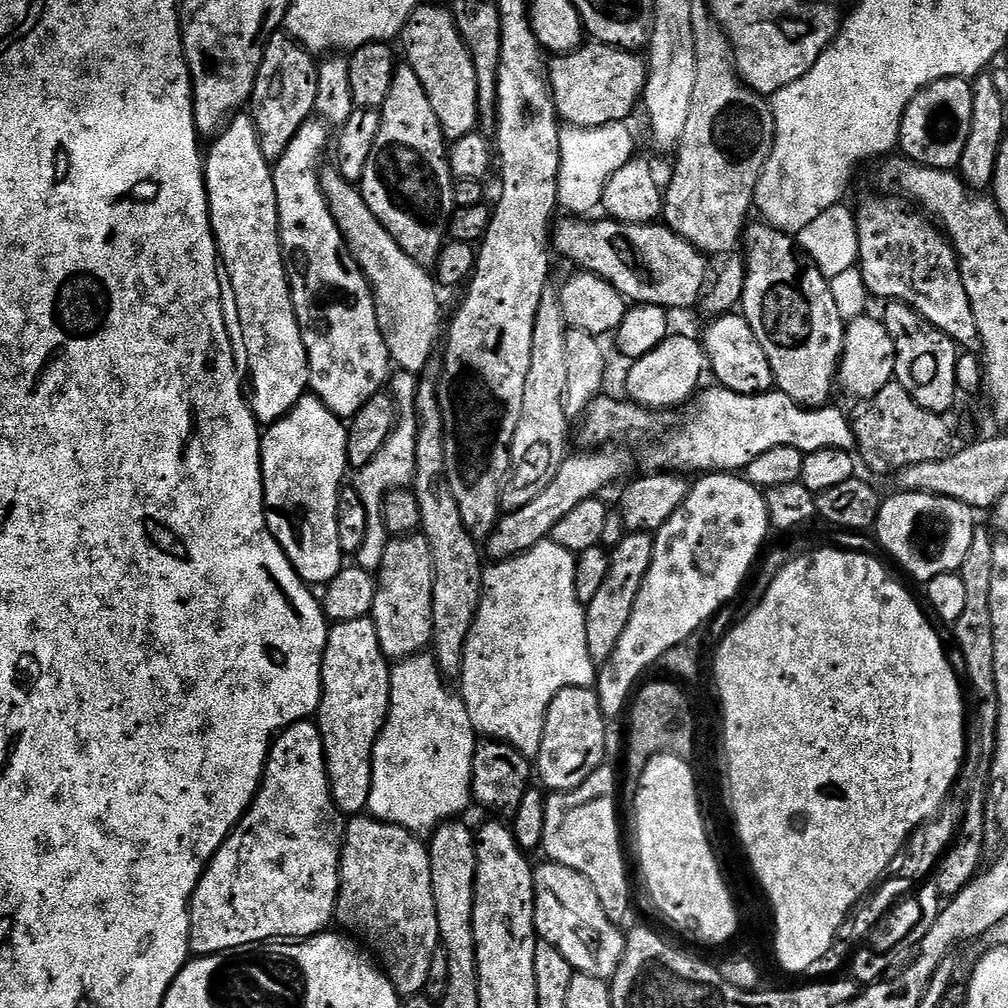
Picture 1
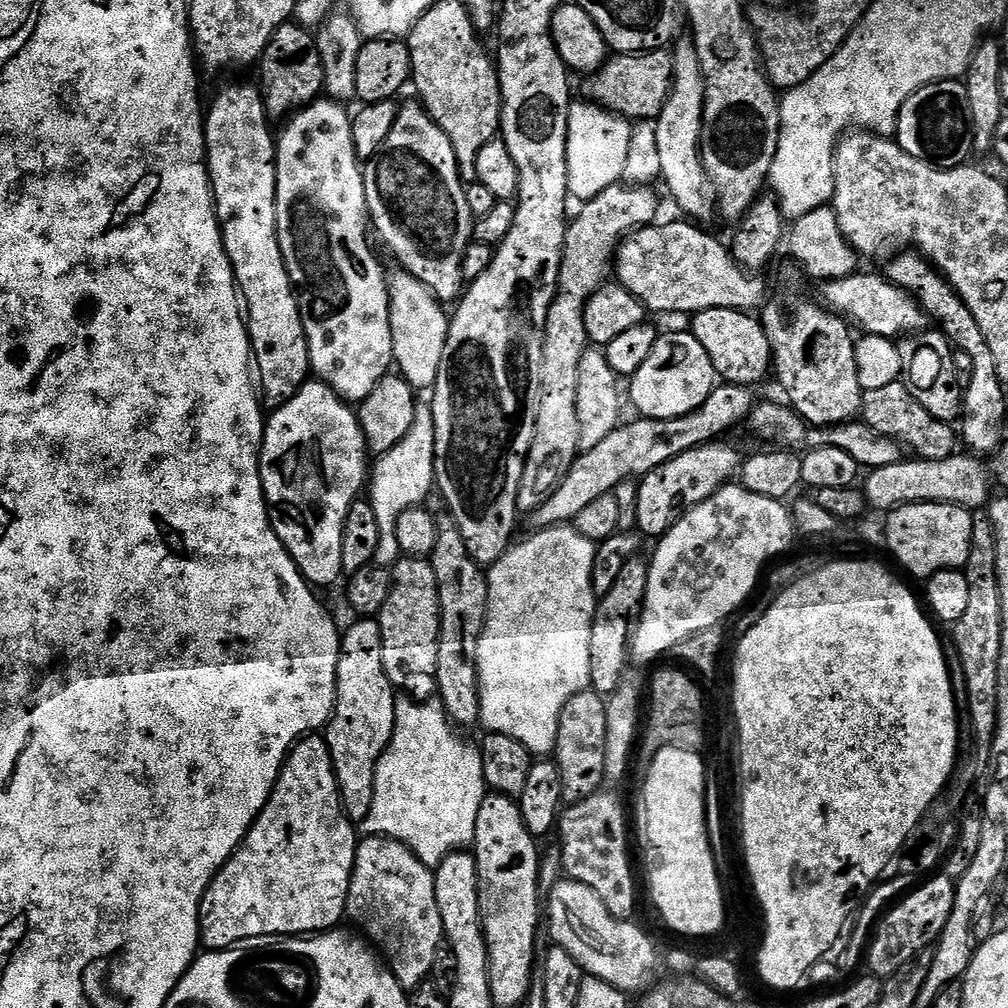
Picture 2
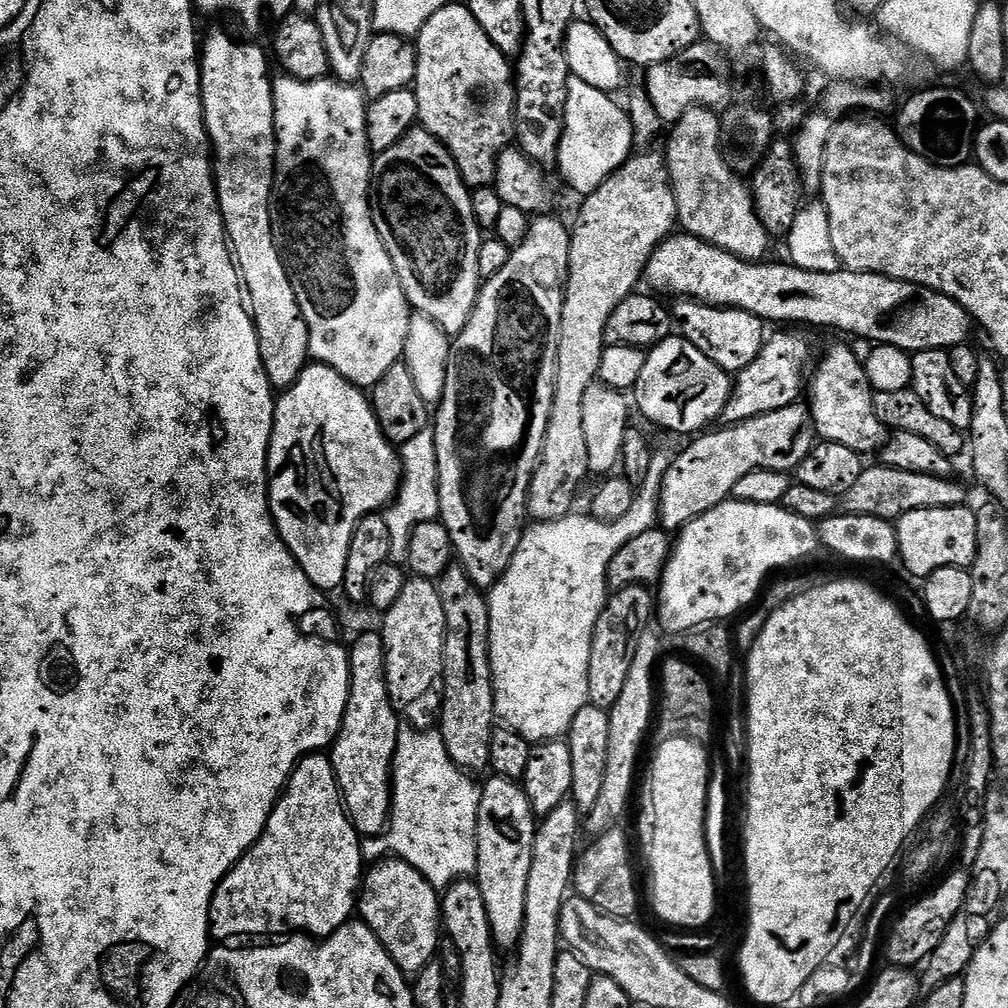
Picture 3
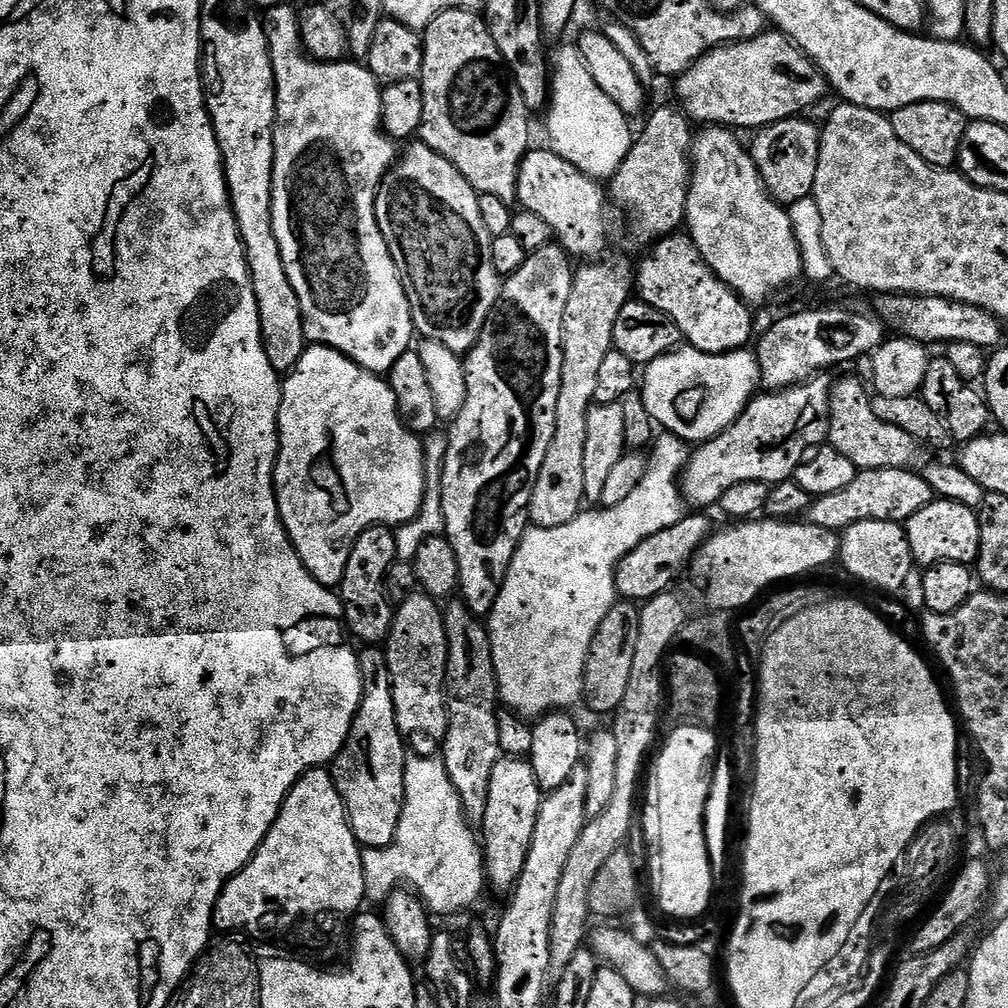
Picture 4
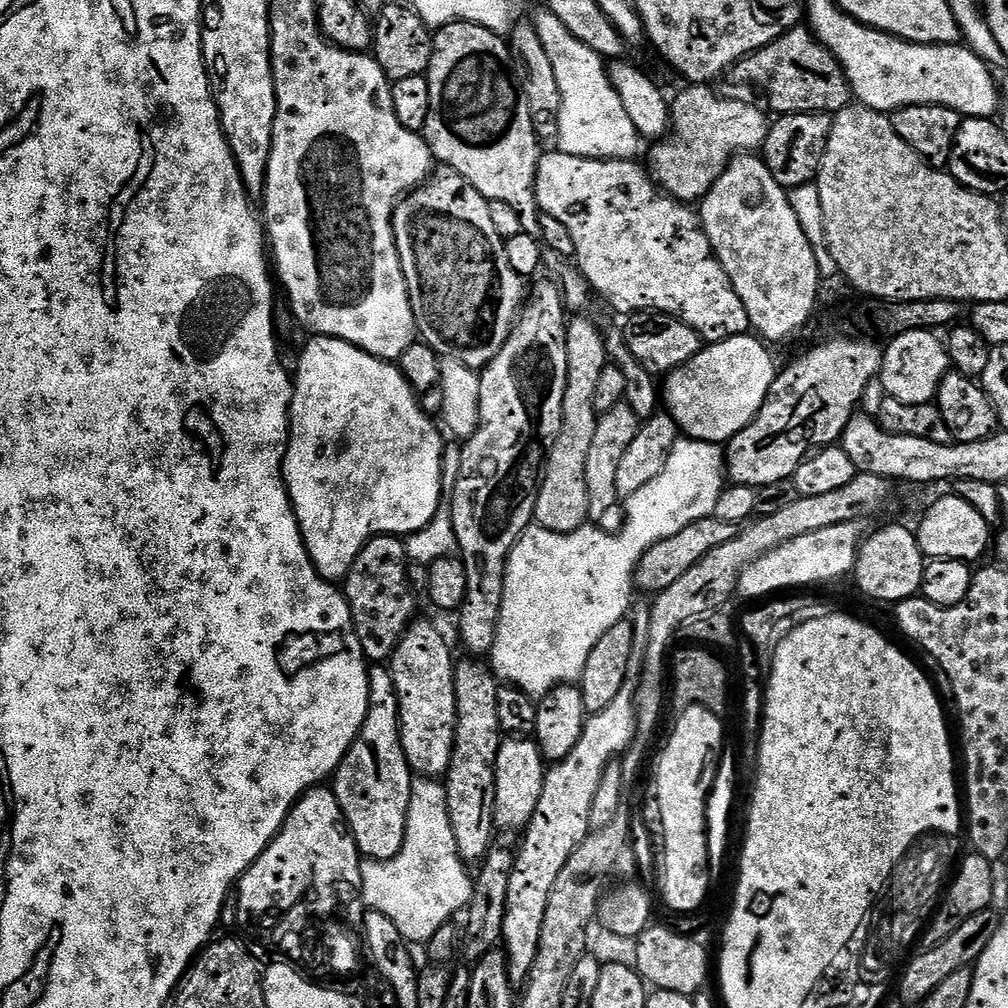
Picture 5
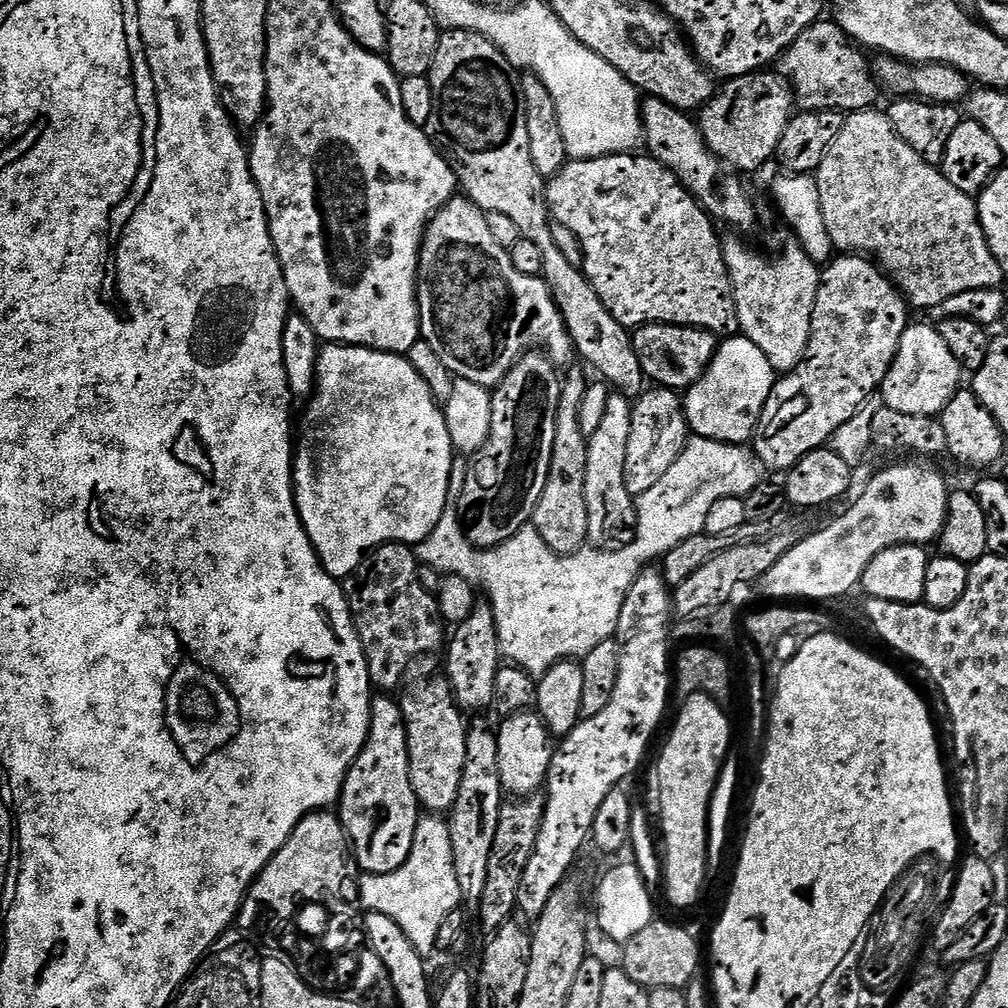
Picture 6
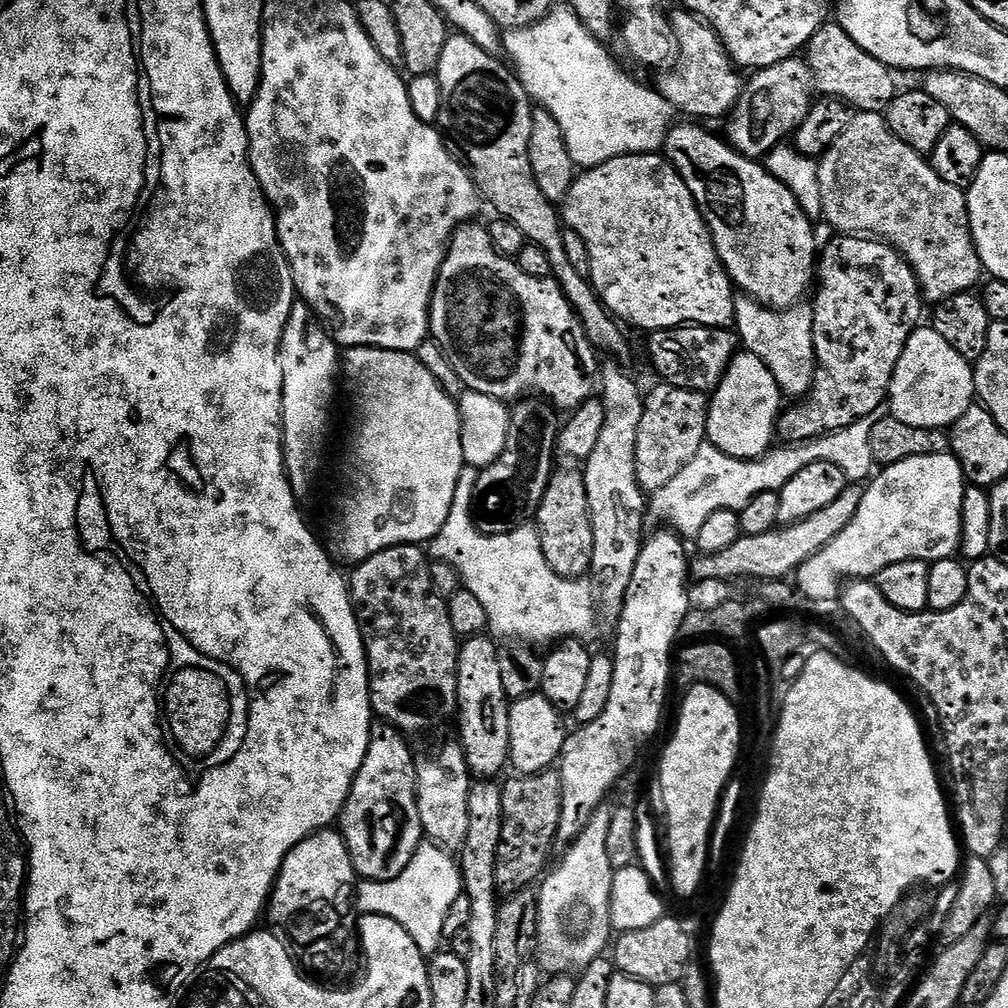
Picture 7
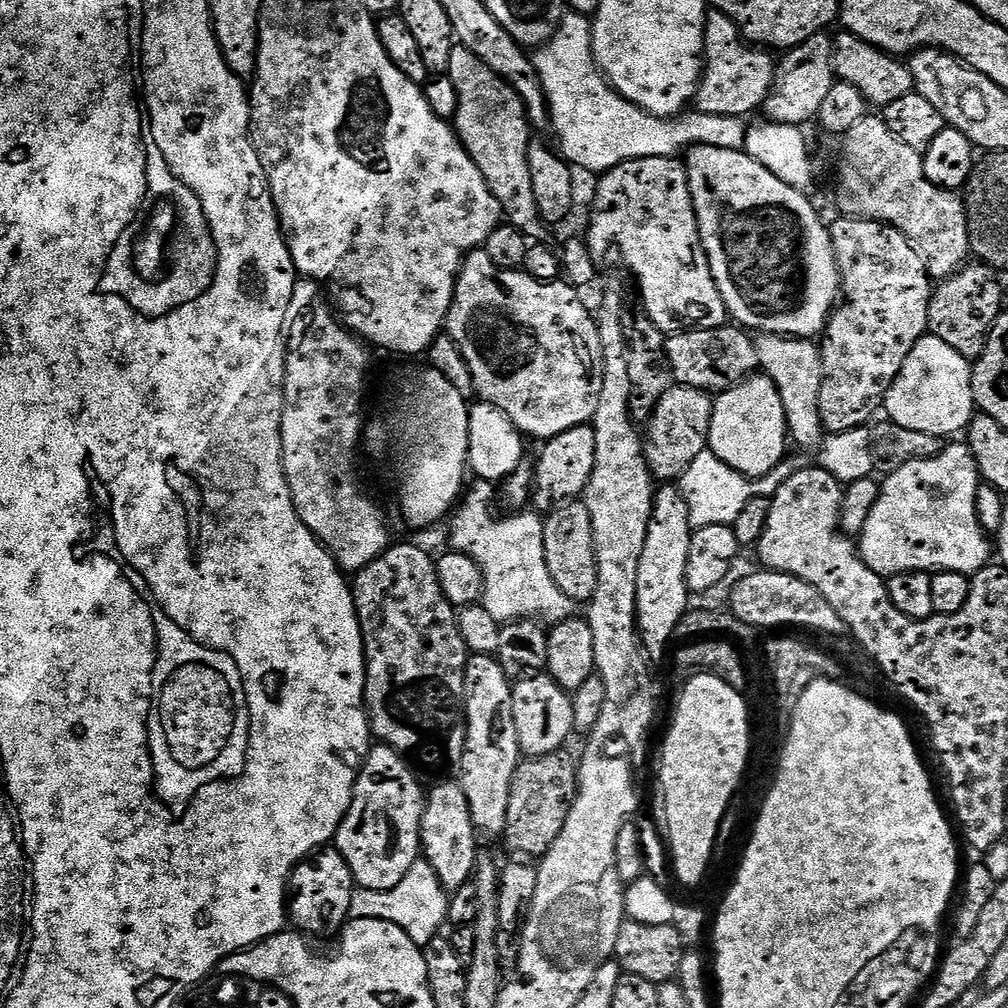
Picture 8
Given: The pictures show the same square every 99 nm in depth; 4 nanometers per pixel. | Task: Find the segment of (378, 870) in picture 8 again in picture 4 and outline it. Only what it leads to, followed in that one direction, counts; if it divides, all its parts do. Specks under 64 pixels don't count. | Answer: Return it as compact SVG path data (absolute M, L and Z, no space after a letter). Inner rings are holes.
M380 646L359 649L362 698L350 726L348 741L330 765L338 794L348 815L348 824L364 848L385 848L394 842L404 805L406 740L398 730L394 714L392 675L388 654Z

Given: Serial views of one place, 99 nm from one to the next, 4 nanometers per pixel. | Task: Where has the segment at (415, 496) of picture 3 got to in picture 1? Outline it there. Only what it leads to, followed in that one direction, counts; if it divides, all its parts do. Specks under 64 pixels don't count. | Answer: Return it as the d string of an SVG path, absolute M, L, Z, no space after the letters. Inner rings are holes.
M397 371L390 380L390 395L396 404L396 425L392 427L390 438L374 454L374 458L366 467L359 469L360 476L354 481L356 493L362 498L362 506L366 510L366 526L364 537L354 553L355 567L375 573L382 562L382 554L386 554L386 546L390 539L384 519L382 506L385 492L393 492L396 488L407 488L411 485L416 473L416 439L418 438L418 422L416 421L416 399L420 380L417 373Z

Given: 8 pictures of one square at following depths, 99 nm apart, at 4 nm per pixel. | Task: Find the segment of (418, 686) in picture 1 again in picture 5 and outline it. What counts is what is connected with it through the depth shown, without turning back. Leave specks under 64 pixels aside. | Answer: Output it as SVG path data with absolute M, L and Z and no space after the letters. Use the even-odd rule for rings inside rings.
M413 779L402 850L389 860L365 859L360 873L365 894L363 907L386 914L409 945L427 945L443 924L467 909L474 880L469 865L458 854L458 842L454 842L454 826L450 826L446 806L446 790L439 779Z

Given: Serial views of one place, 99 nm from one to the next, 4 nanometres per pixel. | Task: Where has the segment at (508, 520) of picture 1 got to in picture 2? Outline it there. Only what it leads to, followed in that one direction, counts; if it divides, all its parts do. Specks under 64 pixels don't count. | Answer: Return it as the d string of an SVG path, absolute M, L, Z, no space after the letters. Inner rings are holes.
M724 382L713 388L706 402L698 406L698 410L685 416L669 420L636 418L633 424L621 423L610 434L606 434L606 438L598 442L594 450L577 455L566 478L560 480L560 485L553 490L550 498L530 513L531 527L539 530L571 525L584 507L611 494L623 480L645 476L658 466L670 462L670 458L686 454L686 450L719 441L723 432L730 431L735 424L743 425L747 421L758 400L752 392L755 391L751 387Z

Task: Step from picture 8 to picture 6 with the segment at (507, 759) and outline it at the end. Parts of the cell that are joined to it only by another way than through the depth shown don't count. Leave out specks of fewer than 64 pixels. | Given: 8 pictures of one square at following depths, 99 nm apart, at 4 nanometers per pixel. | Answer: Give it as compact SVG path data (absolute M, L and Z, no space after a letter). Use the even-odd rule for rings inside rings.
M478 602L474 610L470 610L470 618L466 622L455 625L453 634L446 644L448 652L448 669L446 675L452 683L452 695L461 709L484 708L495 701L494 678L502 667L500 643L498 642L498 626L494 618L494 610L487 602Z

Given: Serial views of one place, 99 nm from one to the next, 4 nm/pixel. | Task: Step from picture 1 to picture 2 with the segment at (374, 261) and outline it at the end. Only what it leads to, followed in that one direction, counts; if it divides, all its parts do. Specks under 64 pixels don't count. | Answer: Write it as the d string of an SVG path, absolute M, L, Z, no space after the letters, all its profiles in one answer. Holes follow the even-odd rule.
M403 270L395 271L387 273L392 359L399 375L404 376L412 388L428 390L435 385L438 366L442 366L442 350L446 350L450 316L447 311L444 313L445 305L425 284L418 282L418 278Z

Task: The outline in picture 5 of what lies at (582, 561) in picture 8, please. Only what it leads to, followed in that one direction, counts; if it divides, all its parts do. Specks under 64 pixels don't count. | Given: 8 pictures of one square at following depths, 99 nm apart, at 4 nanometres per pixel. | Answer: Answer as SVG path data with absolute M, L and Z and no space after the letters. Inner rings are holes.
M576 318L568 324L568 341L566 342L566 390L562 402L562 430L548 452L548 464L540 481L540 493L536 503L535 523L551 532L565 534L585 527L589 523L590 494L586 490L586 457L590 455L590 445L594 440L594 430L598 413L594 410L594 393L598 387L598 378L602 375L604 365L609 358L604 350L604 338L601 329L596 329L588 320Z

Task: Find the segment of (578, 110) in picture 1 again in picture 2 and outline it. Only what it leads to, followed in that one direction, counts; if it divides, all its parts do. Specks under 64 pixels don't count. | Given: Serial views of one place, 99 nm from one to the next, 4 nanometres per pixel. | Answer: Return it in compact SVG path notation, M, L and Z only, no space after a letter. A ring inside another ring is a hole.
M657 50L635 54L616 54L605 59L601 68L587 77L584 92L606 112L615 112L629 122L652 122L662 114L672 92L672 52Z

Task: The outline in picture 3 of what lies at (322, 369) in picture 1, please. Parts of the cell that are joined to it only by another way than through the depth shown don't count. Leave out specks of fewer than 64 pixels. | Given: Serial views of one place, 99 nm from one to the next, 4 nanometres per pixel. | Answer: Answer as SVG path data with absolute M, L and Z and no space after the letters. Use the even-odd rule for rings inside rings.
M280 74L280 77L277 75L273 79L272 97L274 98L274 126L276 127L276 178L272 181L272 232L276 236L276 243L280 245L280 254L288 268L288 277L294 286L300 312L308 327L308 355L315 363L325 364L338 370L342 378L346 378L356 387L371 390L378 382L378 378L382 378L382 374L390 370L390 366L401 363L406 346L410 305L402 290L402 282L394 270L394 262L374 226L372 217L370 189L374 153L368 147L368 135L366 134L366 114L368 113L366 97L356 84L343 84L341 80L335 78L299 80L287 74Z

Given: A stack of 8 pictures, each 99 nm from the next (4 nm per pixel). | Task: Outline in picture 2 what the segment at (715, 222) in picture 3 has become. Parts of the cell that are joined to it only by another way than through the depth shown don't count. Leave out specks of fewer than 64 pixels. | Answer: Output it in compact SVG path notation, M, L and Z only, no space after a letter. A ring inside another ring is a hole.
M691 38L677 39L672 52L672 92L668 96L666 106L662 106L662 114L657 116L654 123L658 134L658 155L662 161L662 184L668 187L670 195L676 199L676 204L685 212L685 217L696 222L708 220L714 216L714 196L710 191L708 175L704 169L704 163L700 157L700 135L702 134L702 122L704 121L704 71L698 62L698 50L696 41Z

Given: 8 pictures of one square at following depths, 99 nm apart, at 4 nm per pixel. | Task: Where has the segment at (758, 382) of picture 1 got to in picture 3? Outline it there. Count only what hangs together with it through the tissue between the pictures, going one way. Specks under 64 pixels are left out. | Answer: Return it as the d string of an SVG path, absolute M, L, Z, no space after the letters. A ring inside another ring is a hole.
M680 298L671 305L670 311L679 335L689 340L710 362L714 362L724 372L735 374L741 372L754 358L758 358L758 350L762 350L766 339L765 321L754 314L743 312L737 308L717 308L715 304L701 304L691 298Z

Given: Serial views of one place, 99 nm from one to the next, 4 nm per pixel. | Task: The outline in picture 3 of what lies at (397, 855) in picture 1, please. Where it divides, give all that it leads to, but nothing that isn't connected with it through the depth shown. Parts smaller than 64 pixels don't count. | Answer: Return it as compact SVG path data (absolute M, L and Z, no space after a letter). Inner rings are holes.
M381 858L369 867L362 877L362 887L358 897L358 916L366 926L370 926L370 930L374 930L386 954L394 958L394 962L403 970L405 976L412 978L427 964L437 959L436 947L440 944L440 936L442 940L440 902L441 897L437 889L433 888L432 883L421 872L414 870L414 866L399 858Z

